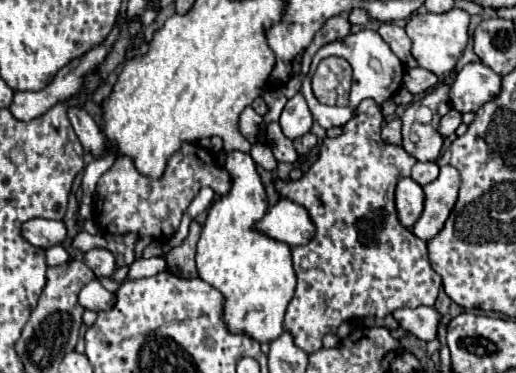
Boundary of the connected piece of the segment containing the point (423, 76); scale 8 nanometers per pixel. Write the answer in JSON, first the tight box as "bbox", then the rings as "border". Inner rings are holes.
{"bbox":[404,68,438,94],"border":[[[410,68],[404,74],[404,88],[412,94],[422,94],[438,84],[438,76],[424,68]]]}

